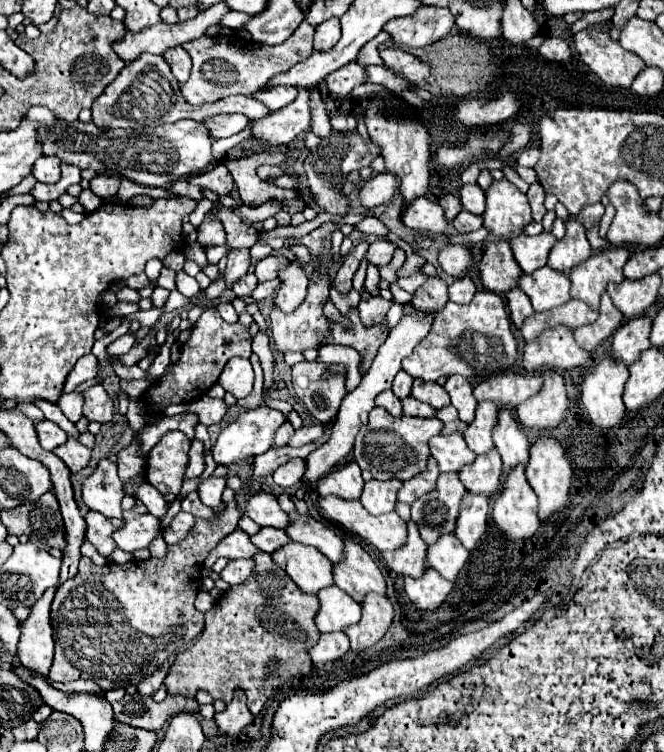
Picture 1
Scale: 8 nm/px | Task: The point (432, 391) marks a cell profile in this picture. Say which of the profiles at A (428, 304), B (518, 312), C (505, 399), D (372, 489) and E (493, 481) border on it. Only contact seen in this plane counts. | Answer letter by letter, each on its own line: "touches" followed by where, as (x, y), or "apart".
A: apart
B: apart
C: apart
D: apart
E: apart

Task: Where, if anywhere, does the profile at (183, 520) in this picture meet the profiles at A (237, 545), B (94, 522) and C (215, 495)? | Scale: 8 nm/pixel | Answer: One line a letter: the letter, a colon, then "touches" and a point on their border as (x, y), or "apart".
A: apart
B: apart
C: apart

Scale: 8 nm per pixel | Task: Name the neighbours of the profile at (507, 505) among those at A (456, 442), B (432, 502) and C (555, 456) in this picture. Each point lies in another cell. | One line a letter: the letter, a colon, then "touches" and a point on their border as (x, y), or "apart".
A: apart
B: apart
C: touches (535, 496)

